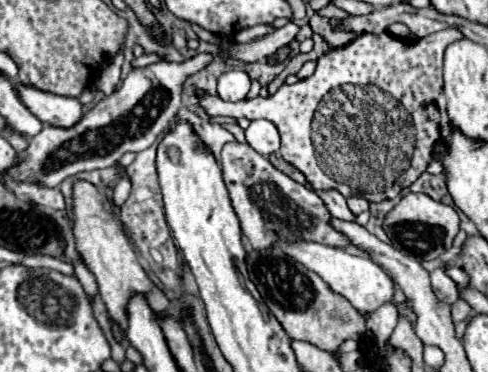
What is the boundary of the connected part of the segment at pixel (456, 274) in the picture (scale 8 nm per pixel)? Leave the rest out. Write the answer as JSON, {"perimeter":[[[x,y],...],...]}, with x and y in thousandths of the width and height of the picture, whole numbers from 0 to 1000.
{"perimeter":[[[926,715],[926,720],[914,720],[914,737],[939,763],[939,769],[959,769],[959,737],[939,720],[939,715]]]}

